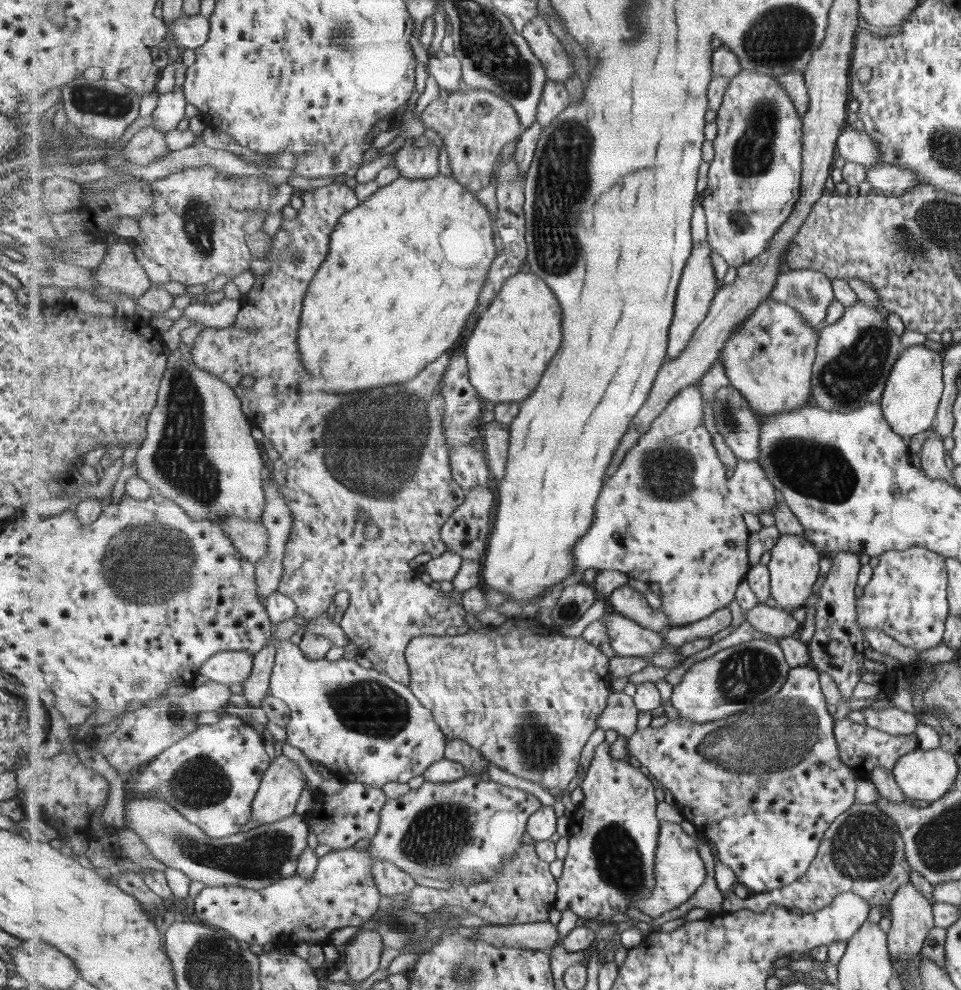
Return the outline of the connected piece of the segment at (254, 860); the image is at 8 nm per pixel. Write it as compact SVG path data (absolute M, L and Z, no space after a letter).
M129 792L126 793L129 799L126 800L126 821L128 824L126 828L132 829L135 831L142 839L143 842L149 847L149 850L153 853L153 856L160 860L167 866L167 868L175 868L175 870L181 870L181 872L185 872L191 881L200 881L206 887L218 887L221 885L239 885L245 888L261 890L261 888L267 888L271 886L271 884L275 884L279 879L282 877L291 878L292 876L298 875L298 859L300 854L306 849L307 847L307 834L309 834L310 826L306 821L305 814L293 814L284 818L283 820L279 820L274 823L262 823L259 826L255 827L252 830L242 832L237 835L231 835L229 837L216 839L210 837L203 829L199 828L195 823L191 822L184 814L181 814L179 810L177 810L172 804L169 804L165 799L162 799L159 795L141 795L141 792L137 792L137 795Z

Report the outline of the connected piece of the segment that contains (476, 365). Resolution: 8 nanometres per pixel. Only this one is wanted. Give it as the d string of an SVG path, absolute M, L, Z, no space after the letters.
M520 272L507 280L493 306L489 306L477 322L465 346L470 381L484 402L513 403L533 394L563 344L561 320L561 304L543 278L531 272Z

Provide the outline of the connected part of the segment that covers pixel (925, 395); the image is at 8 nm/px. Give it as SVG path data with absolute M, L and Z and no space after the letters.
M924 345L905 347L888 374L879 400L884 419L892 431L909 438L929 429L931 422L934 422L933 416L936 416L941 388L944 388L944 382L941 382L941 356Z

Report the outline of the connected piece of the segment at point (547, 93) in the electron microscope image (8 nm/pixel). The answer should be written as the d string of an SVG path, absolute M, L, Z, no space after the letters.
M548 79L537 110L537 122L544 129L549 127L561 115L561 112L565 112L565 109L569 108L571 103L572 99L565 84Z

